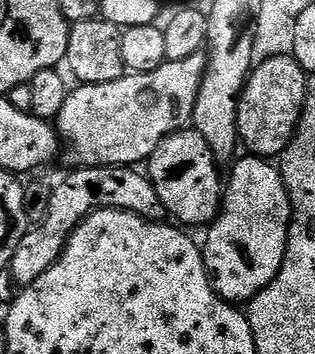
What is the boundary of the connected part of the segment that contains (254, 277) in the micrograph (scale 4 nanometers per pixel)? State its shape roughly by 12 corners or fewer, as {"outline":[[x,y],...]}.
{"outline":[[244,154],[202,244],[223,300],[253,300],[284,261],[279,167]]}

